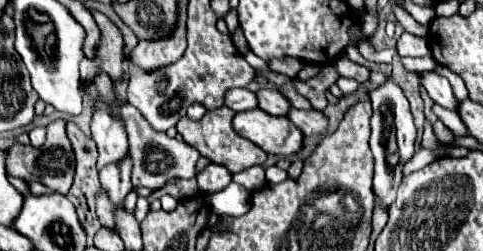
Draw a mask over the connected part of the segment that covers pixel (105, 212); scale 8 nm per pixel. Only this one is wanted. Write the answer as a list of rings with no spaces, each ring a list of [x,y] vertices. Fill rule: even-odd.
[[[99,191],[99,197],[97,197],[97,215],[99,215],[101,225],[105,225],[109,229],[115,229],[115,219],[113,219],[113,213],[111,213],[111,203],[107,201],[107,195],[103,191]]]

